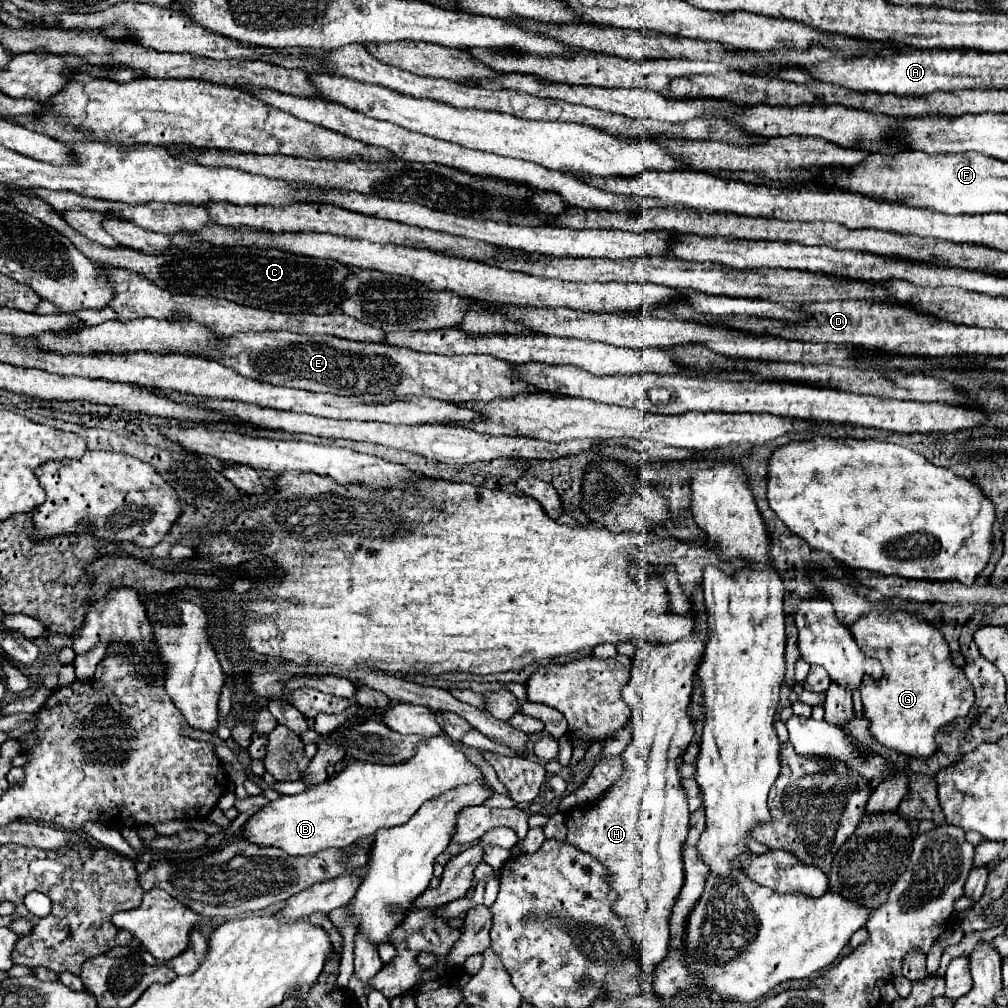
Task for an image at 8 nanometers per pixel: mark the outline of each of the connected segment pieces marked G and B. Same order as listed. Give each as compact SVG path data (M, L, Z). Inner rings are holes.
M870 611L862 615L850 627L850 631L864 655L878 659L884 667L884 679L878 687L872 679L864 679L864 683L860 685L864 717L870 721L872 737L876 739L876 743L880 743L880 747L892 749L908 759L930 759L940 749L940 745L936 743L936 733L946 731L948 723L952 723L954 719L968 715L974 703L972 683L968 683L964 671L952 663L950 649L942 633L930 623L918 619L914 613L906 611Z
M448 735L438 737L426 737L416 745L416 751L410 759L404 763L394 765L380 765L380 763L362 763L354 761L344 771L340 771L336 777L326 779L322 785L312 787L308 791L302 791L292 797L280 797L276 801L270 801L268 807L254 813L244 829L244 837L256 845L270 845L280 847L290 855L312 855L316 851L328 849L328 847L348 847L356 841L374 835L378 829L404 825L426 801L436 799L460 785L480 781L486 783L484 773L468 759L468 755L462 749L462 743L454 741Z

